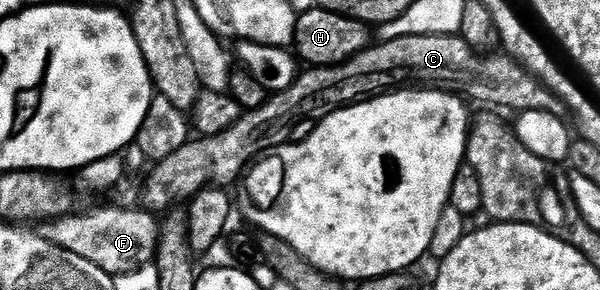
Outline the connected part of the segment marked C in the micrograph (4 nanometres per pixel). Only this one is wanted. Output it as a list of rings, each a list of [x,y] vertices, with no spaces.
[[[418,34],[417,36],[402,36],[392,41],[380,42],[366,48],[357,56],[344,61],[343,64],[330,64],[327,66],[312,66],[301,71],[296,77],[296,83],[290,85],[286,90],[273,92],[267,97],[264,104],[252,111],[245,111],[240,120],[234,122],[224,133],[205,136],[203,138],[189,139],[187,144],[174,151],[165,160],[159,161],[144,188],[144,200],[149,209],[164,208],[172,210],[177,206],[198,195],[204,188],[213,184],[216,186],[229,186],[241,179],[242,173],[257,158],[269,153],[281,144],[289,143],[291,128],[298,120],[321,118],[337,112],[339,108],[348,108],[352,104],[359,104],[361,100],[367,100],[373,96],[379,96],[391,92],[397,86],[435,86],[440,90],[453,90],[457,88],[460,92],[469,92],[476,100],[489,100],[497,109],[504,108],[509,104],[515,110],[531,110],[543,105],[546,98],[541,87],[523,72],[511,59],[492,60],[488,64],[488,80],[484,77],[483,59],[478,58],[471,46],[464,41],[463,36],[457,34],[447,36],[446,34]]]

